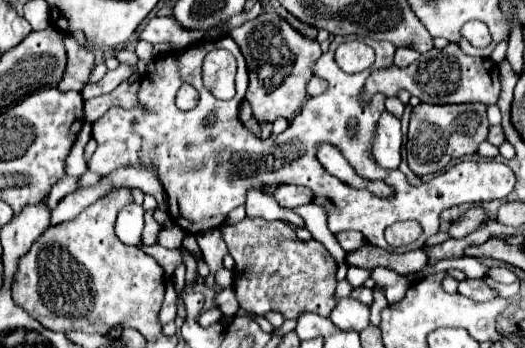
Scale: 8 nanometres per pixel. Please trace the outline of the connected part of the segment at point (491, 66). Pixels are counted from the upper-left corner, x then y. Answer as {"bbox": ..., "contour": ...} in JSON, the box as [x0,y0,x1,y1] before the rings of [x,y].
{"bbox":[365,43,499,105],"contour":[[[449,43],[443,49],[431,49],[423,53],[415,63],[409,67],[387,67],[387,69],[375,69],[367,83],[365,83],[365,95],[371,97],[375,93],[383,93],[387,97],[397,95],[399,89],[407,89],[411,95],[419,97],[423,103],[435,103],[435,105],[447,105],[447,103],[483,103],[483,105],[495,105],[499,99],[499,71],[497,65],[491,59],[481,57],[469,57],[461,51],[459,43]]]}

